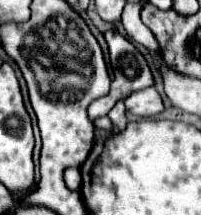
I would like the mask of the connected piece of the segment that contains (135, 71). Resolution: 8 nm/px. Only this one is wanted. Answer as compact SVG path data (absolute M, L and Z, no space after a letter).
M106 31L104 37L110 51L112 89L106 97L100 97L90 105L90 119L108 115L108 111L120 99L126 99L132 91L144 89L144 75L150 75L150 87L154 85L154 77L144 55L124 35L120 35L118 31Z

